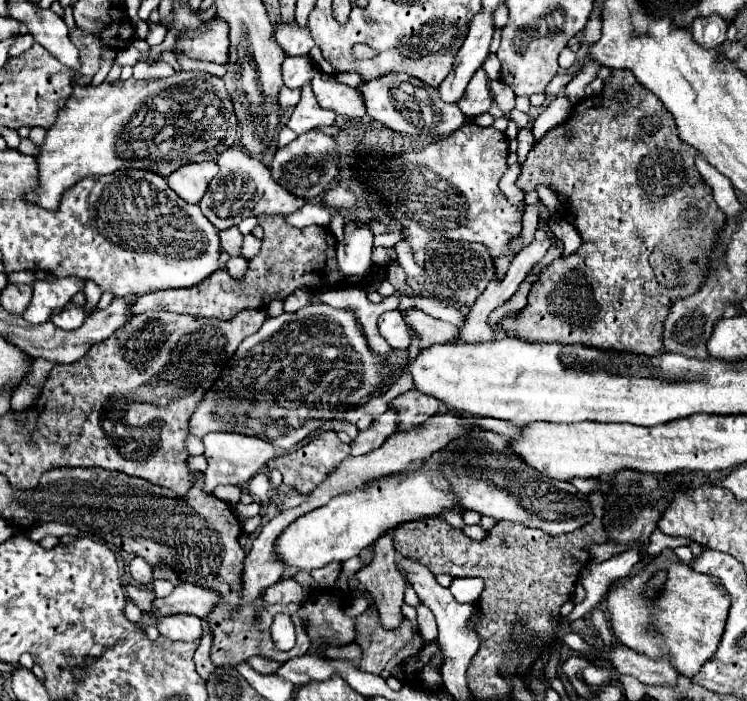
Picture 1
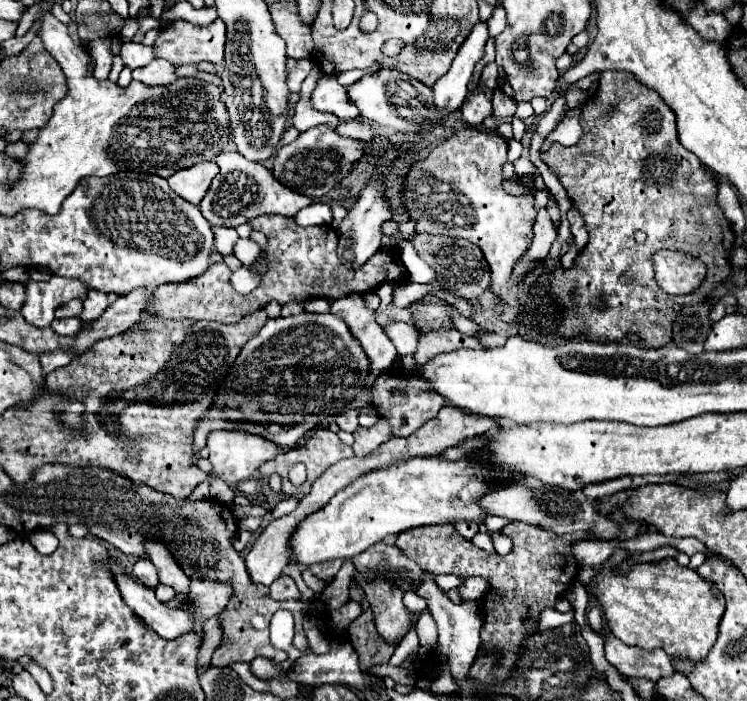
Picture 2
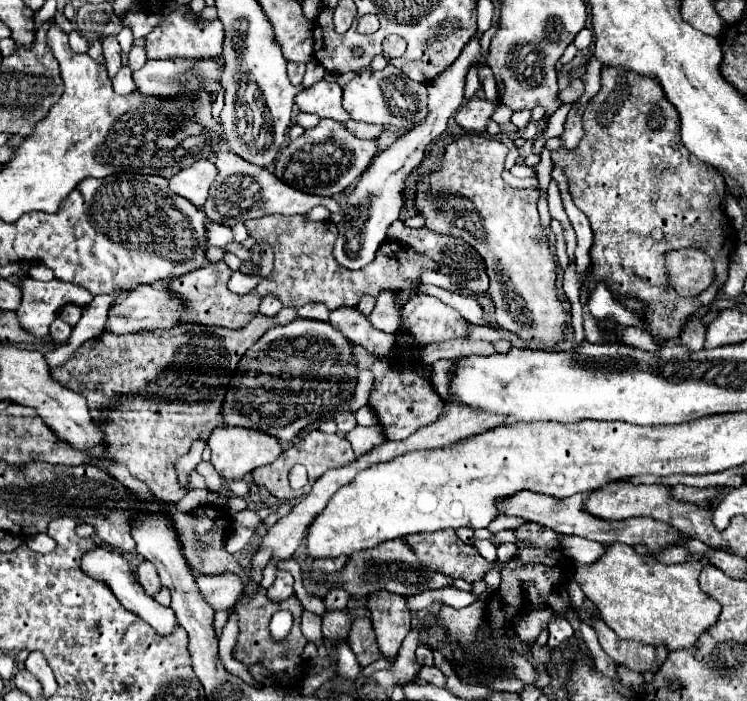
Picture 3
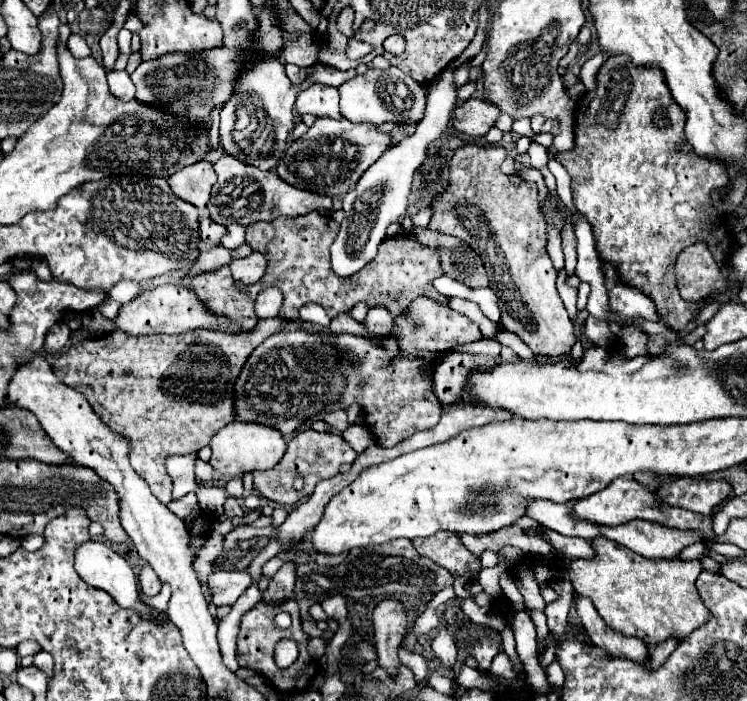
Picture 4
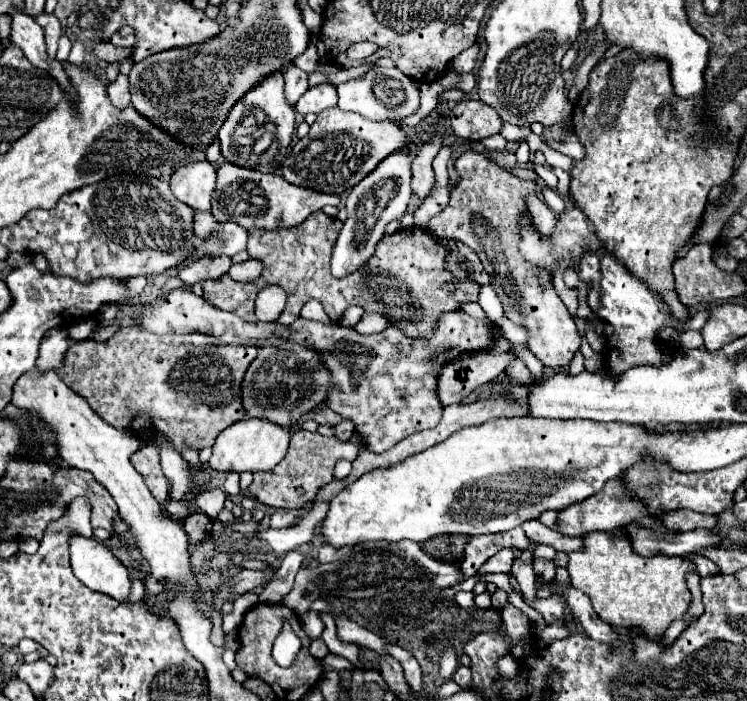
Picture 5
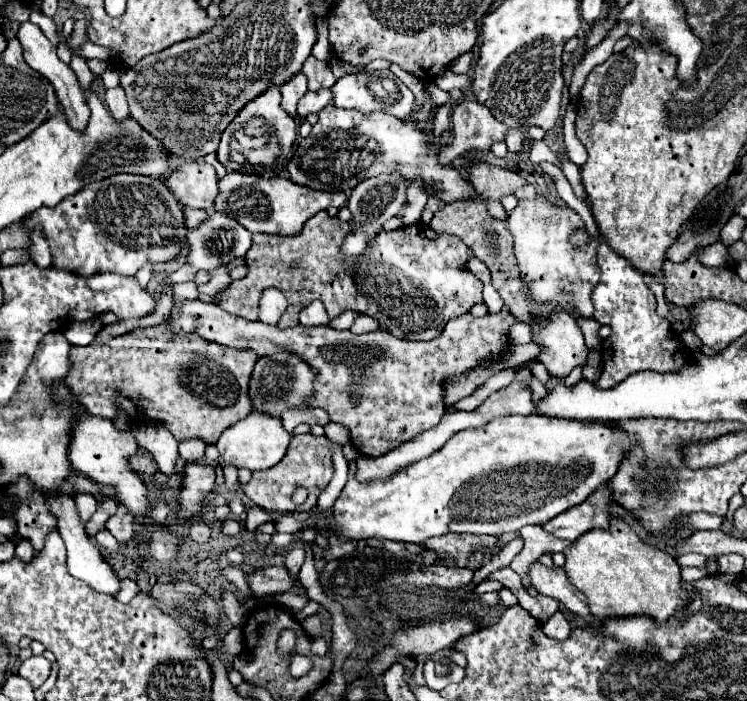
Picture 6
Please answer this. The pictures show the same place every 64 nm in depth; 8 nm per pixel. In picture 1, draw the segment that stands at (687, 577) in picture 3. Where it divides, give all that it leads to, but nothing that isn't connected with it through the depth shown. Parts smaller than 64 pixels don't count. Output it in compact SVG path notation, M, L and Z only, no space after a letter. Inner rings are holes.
M664 550L634 576L612 582L608 588L606 606L610 612L612 632L624 646L650 658L670 656L676 672L692 678L710 660L720 644L724 620L730 608L730 596L716 578L692 570L688 564L680 562L672 550ZM660 570L666 572L666 582L662 584L658 596L648 598L646 586Z

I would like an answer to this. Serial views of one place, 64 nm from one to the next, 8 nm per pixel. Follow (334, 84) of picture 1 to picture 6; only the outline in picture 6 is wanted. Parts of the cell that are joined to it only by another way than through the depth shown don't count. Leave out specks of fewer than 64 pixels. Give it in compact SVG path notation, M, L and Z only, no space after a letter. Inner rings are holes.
M322 88L316 92L306 92L306 96L298 104L298 116L306 118L308 114L318 114L328 104L330 104L330 90L328 88Z

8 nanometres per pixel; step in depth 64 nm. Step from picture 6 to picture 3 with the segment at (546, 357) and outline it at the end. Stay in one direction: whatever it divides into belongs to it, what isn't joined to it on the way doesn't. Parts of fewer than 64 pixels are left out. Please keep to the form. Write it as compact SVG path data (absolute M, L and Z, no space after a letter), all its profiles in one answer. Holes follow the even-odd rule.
M466 134L462 138L458 138L458 142L452 142L442 158L442 166L438 172L430 174L430 176L422 176L420 182L418 182L418 188L416 188L416 208L420 210L420 214L424 214L426 218L426 228L430 228L432 232L440 232L440 234L448 234L448 236L456 236L456 238L464 238L470 246L474 246L478 250L478 254L484 258L486 262L486 272L490 276L490 296L496 304L496 322L504 328L504 330L510 330L514 334L518 334L524 342L528 342L528 348L538 348L538 350L544 350L544 348L554 348L558 344L564 342L566 338L566 330L568 330L568 322L566 322L566 310L560 302L560 296L556 294L556 262L554 262L554 256L550 252L550 246L548 246L548 236L546 232L542 230L540 226L540 216L538 216L538 210L536 210L536 200L538 200L538 192L528 192L528 190L516 190L512 186L508 186L504 180L502 180L502 164L504 164L504 158L508 154L508 148L506 144L502 144L500 140L492 140L492 138L486 138L482 134Z

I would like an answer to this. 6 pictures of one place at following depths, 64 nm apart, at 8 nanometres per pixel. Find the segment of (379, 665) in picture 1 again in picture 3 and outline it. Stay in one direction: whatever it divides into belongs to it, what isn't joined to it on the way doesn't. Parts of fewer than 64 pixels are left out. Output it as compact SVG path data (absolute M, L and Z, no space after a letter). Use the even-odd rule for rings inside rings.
M358 618L352 624L350 634L348 634L348 646L356 654L360 666L368 666L374 660L380 660L380 652L376 648L374 630L370 626L370 620L366 620L366 618Z

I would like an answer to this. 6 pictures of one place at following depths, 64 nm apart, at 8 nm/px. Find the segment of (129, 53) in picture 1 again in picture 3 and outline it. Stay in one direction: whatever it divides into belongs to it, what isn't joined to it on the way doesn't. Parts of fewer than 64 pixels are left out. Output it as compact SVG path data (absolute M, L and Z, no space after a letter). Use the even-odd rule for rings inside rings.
M134 46L134 48L130 50L130 54L128 54L128 60L130 60L128 68L134 72L134 70L138 70L138 68L146 62L146 52L144 52L140 46Z

